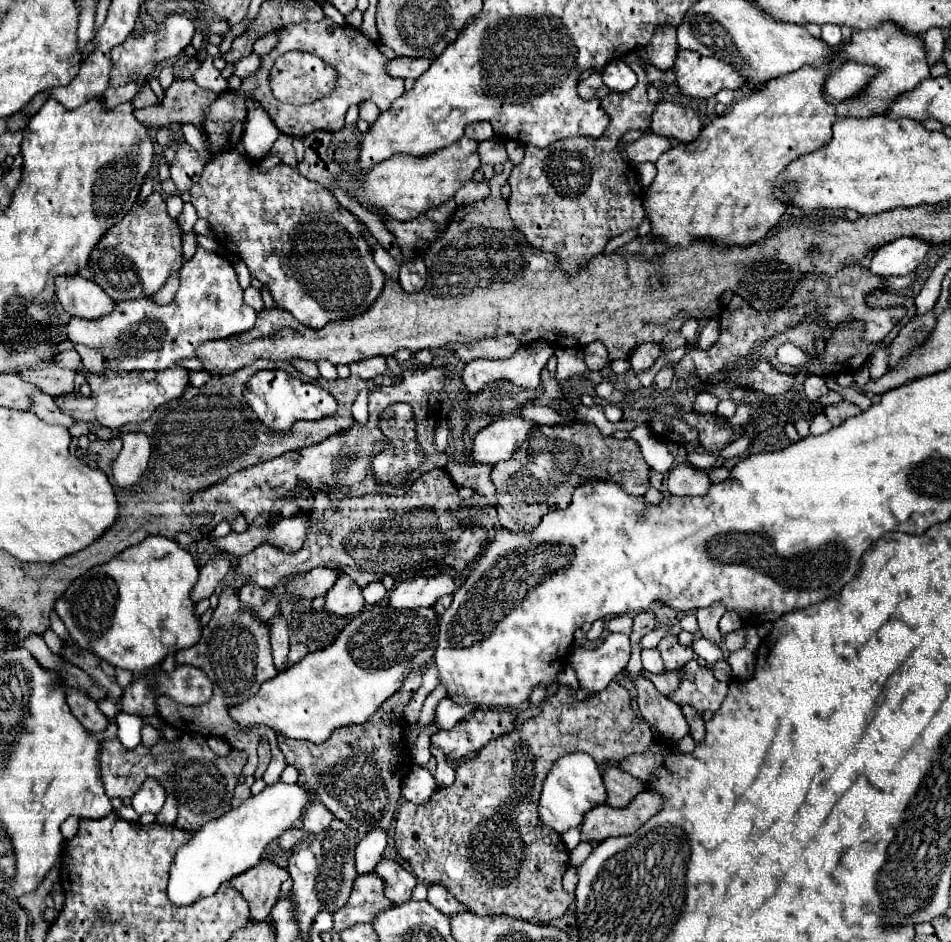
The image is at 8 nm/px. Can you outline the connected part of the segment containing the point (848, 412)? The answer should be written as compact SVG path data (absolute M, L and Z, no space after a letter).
M840 401L840 403L836 403L836 405L824 407L824 415L828 417L828 421L830 421L832 425L840 425L844 419L854 417L854 415L858 415L858 413L860 413L860 409L858 409L854 403L850 403L850 401Z

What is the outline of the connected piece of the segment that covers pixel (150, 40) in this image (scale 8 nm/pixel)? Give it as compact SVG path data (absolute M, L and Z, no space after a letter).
M168 15L164 19L164 23L158 25L156 33L148 33L144 31L142 35L130 35L122 45L112 49L112 71L110 71L110 85L118 87L128 83L130 79L146 79L146 73L150 73L154 69L156 63L178 55L186 45L190 45L192 37L196 33L196 27L192 23L192 19L184 17L184 15Z

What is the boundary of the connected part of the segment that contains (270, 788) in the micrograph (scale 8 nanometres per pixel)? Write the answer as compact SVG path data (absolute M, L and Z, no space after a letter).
M276 783L266 785L258 795L246 799L240 807L230 809L218 819L206 823L194 837L176 851L170 867L168 897L174 905L192 905L200 897L214 895L216 889L236 877L238 873L260 863L266 847L278 839L284 831L292 829L300 815L310 807L312 791L306 791L300 783Z

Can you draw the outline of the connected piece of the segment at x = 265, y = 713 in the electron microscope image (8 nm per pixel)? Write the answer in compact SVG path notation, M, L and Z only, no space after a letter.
M374 605L372 609L366 609L360 615L356 615L330 647L308 653L296 665L266 681L254 697L230 707L230 715L240 725L240 729L264 723L284 737L324 743L336 727L350 723L366 723L382 705L382 701L386 701L392 693L396 693L402 687L406 679L402 675L408 675L416 667L430 665L436 653L436 631L438 615L432 607L396 611L390 605Z

